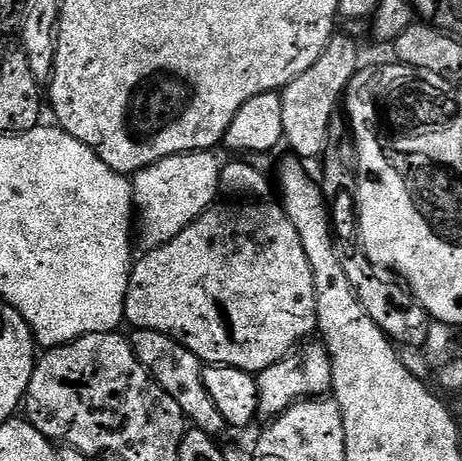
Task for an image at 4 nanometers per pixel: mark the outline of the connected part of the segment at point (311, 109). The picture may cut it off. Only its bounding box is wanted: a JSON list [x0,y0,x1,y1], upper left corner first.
[281,34,361,162]

